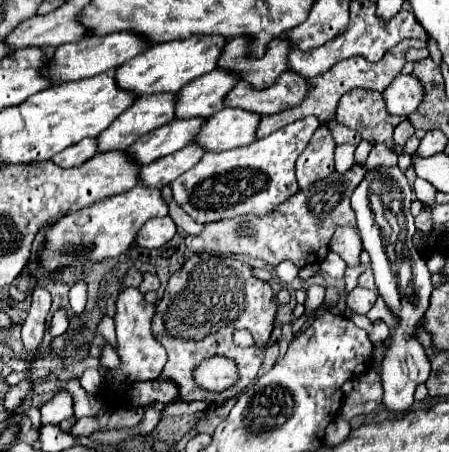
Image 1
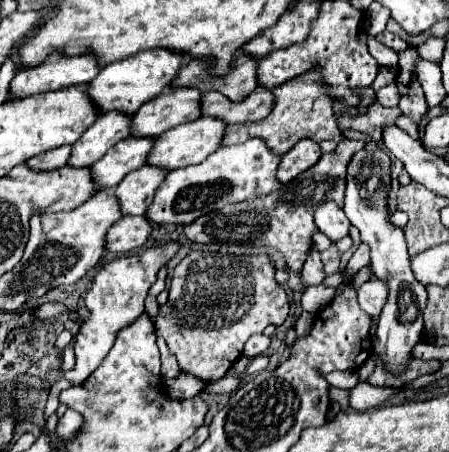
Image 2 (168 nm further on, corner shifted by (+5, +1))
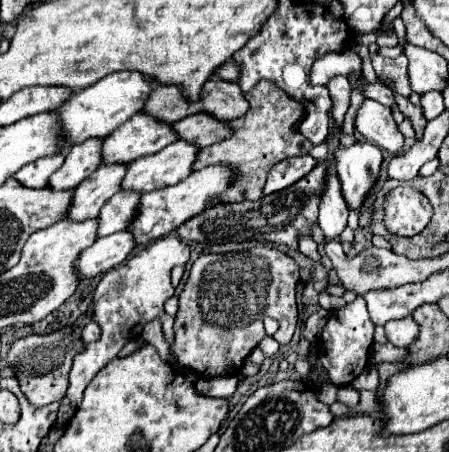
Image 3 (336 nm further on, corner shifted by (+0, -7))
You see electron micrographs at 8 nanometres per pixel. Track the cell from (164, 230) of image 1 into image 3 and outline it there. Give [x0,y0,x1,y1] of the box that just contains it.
[74,230,134,280]

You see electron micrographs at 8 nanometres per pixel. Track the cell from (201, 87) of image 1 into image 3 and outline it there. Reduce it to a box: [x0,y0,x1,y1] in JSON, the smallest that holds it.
[102,114,176,164]

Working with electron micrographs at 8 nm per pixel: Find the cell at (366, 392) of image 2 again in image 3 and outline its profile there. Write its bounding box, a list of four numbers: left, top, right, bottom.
[338,386,360,406]

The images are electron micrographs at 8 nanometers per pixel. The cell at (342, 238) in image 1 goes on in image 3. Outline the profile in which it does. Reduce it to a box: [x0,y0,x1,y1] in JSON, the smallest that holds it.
[320,170,348,240]

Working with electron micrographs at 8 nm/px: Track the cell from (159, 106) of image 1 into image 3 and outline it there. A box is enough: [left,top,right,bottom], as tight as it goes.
[48,140,102,190]

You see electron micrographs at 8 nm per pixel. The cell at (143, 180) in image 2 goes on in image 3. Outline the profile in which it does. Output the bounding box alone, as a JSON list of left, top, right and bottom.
[98,192,140,238]

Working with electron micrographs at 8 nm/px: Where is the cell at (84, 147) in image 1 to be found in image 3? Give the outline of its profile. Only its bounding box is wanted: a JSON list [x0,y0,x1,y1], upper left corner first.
[14,154,64,188]

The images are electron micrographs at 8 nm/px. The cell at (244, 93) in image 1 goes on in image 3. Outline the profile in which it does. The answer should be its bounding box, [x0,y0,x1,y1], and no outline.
[172,114,228,150]

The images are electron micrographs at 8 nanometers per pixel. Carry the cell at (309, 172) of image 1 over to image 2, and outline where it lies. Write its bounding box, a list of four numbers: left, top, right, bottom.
[279,138,321,184]

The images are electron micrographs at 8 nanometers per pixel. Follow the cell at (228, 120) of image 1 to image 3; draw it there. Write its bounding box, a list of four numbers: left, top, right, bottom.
[122,140,196,194]

